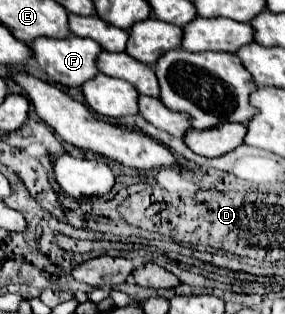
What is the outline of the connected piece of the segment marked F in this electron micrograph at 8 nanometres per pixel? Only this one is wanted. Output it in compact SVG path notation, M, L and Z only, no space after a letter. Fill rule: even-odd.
M41 36L41 38L35 38L29 46L31 46L33 58L41 66L41 70L45 70L47 76L57 84L81 86L81 82L87 82L89 78L99 74L99 70L95 66L95 58L101 52L101 46L97 46L97 42L93 42L91 38L69 36L69 38L63 38L63 40L55 40L55 38Z

